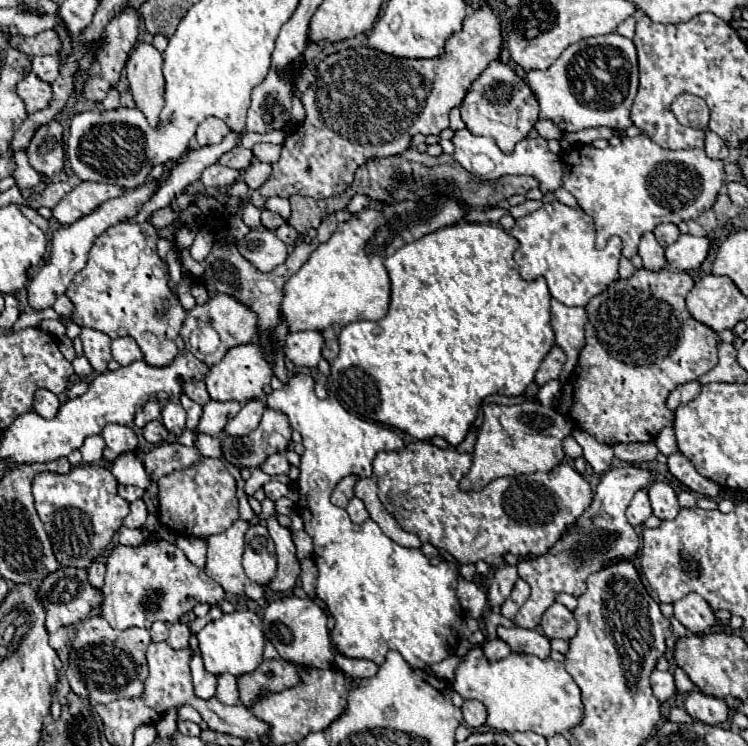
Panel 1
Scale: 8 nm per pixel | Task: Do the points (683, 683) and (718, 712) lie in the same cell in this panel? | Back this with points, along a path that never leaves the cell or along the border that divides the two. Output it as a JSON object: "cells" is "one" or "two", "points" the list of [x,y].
{"cells":"two","points":[[683,697],[688,693],[692,692],[692,690],[697,689]]}

